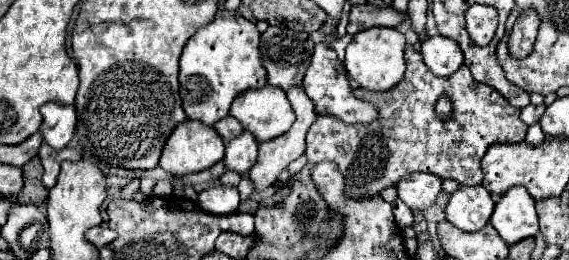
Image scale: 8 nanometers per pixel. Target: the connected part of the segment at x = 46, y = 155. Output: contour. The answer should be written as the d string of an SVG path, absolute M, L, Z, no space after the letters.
M43 144L41 150L39 150L39 158L43 162L43 168L45 168L45 174L41 178L43 186L47 190L51 190L55 186L55 180L57 180L57 174L59 174L59 164L63 160L81 160L81 154L73 148L63 148L63 150L51 150L49 144Z

